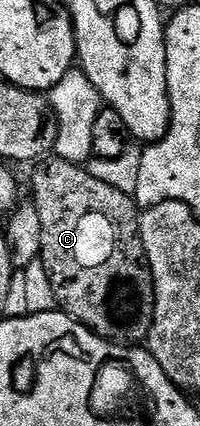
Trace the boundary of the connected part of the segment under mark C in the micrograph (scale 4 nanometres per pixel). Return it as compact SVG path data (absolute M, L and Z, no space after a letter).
M58 157L46 158L33 169L31 202L39 209L43 224L40 260L54 286L58 308L108 343L144 344L151 333L157 302L153 274L141 240L141 211L133 196L99 181L85 165Z

